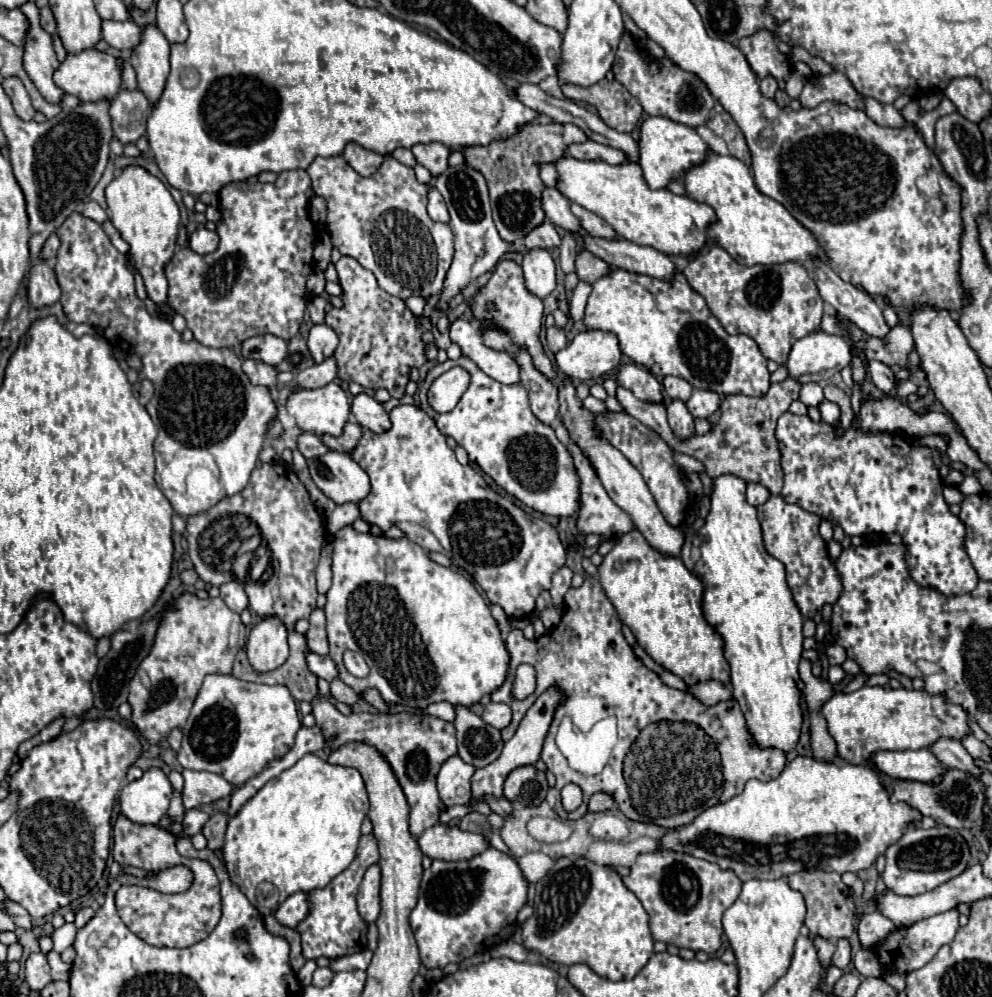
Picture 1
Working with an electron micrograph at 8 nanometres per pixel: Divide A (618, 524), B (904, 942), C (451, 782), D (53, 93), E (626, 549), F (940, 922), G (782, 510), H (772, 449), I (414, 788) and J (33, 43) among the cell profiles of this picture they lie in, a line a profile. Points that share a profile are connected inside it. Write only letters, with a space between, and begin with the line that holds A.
A
B F
C
D J
E
G
H
I

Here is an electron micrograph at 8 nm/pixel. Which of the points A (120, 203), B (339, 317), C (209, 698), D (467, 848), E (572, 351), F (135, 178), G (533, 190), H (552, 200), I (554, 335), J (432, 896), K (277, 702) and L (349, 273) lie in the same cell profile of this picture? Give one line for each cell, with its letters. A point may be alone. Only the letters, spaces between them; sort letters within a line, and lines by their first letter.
A F
B L
C K
D
E
G
H
I
J

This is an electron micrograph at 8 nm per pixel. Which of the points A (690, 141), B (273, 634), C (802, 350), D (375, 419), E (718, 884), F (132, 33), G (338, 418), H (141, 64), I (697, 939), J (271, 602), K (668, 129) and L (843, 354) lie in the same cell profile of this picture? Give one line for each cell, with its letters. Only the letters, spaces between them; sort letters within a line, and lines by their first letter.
A K
B
C L
D
E I
F
G
H
J

